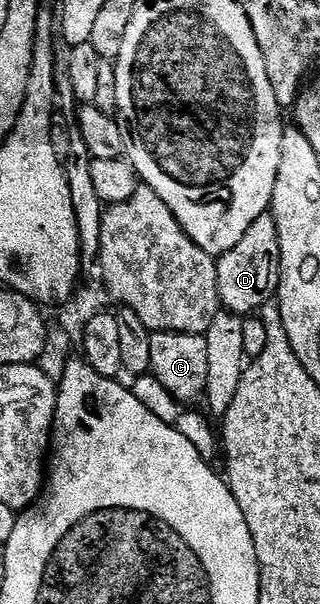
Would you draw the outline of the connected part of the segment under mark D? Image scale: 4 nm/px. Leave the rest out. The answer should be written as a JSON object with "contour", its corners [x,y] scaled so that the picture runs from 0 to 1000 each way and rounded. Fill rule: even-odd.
{"contour":[[[844,351],[822,353],[766,382],[753,402],[678,432],[678,475],[694,510],[744,522],[797,522],[863,490],[878,442],[878,407],[866,369]]]}

